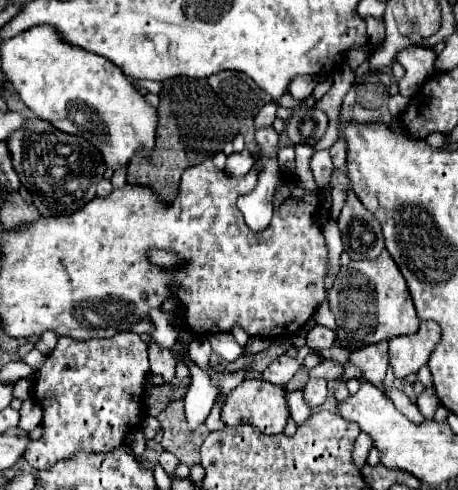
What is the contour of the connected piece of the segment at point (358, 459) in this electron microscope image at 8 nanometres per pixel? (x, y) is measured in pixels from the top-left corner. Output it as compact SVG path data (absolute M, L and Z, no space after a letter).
M359 434L357 440L355 440L355 446L353 446L353 452L351 452L351 460L353 460L353 466L357 472L363 472L363 466L365 466L365 458L371 450L371 440L369 436L365 434Z

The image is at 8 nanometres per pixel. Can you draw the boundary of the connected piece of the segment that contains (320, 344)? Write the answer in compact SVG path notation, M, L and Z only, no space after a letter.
M315 326L307 334L307 346L313 352L321 352L325 348L331 348L333 342L335 342L335 334L333 334L333 330L329 330L325 326Z

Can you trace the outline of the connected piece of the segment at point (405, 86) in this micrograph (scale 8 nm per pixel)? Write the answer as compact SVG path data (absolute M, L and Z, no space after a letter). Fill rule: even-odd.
M409 46L395 54L395 60L405 68L405 76L399 80L399 94L411 98L429 74L435 72L435 52L423 46Z

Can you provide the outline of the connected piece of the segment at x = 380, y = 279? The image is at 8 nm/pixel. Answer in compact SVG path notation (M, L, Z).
M383 250L375 260L341 266L329 294L329 304L337 318L337 336L349 344L349 350L391 340L401 334L415 334L419 328L407 282L387 250Z

